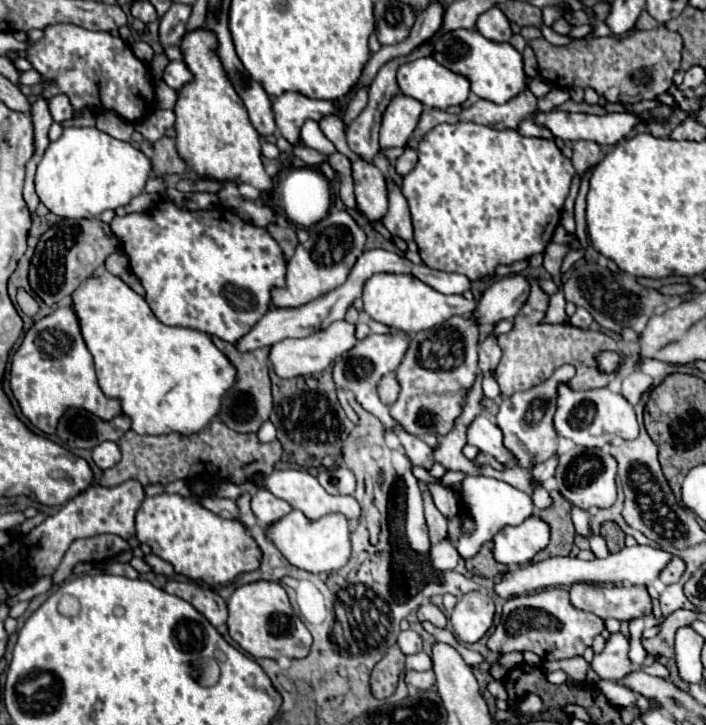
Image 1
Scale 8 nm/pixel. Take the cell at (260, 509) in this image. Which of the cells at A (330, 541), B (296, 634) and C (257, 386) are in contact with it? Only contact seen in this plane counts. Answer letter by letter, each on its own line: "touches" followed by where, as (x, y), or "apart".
A: touches (279, 519)
B: apart
C: apart

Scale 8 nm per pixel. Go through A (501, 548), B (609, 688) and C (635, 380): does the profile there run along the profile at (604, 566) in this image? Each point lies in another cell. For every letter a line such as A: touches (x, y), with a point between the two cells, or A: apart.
A: touches (520, 564)
B: apart
C: apart

